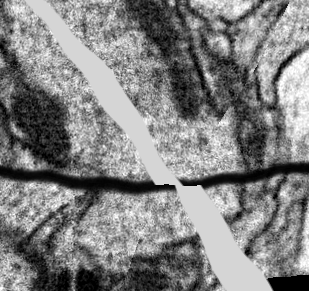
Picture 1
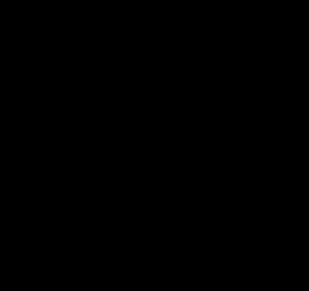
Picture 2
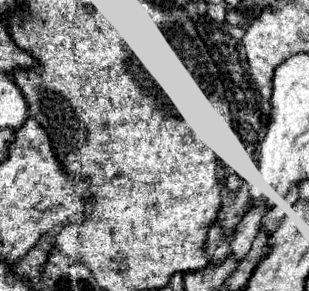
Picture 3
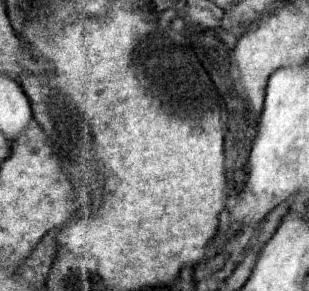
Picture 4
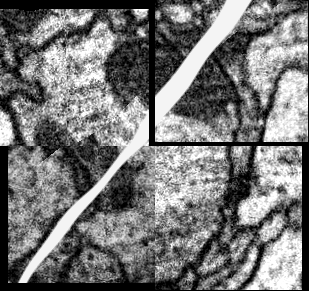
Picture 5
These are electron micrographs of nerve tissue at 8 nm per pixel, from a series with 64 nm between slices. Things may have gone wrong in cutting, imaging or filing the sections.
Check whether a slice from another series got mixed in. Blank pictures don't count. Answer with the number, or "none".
none

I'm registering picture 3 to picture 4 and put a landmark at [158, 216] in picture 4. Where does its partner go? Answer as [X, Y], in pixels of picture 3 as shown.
[149, 225]

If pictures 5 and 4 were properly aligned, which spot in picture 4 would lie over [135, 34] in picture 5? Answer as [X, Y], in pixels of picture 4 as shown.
[157, 24]

